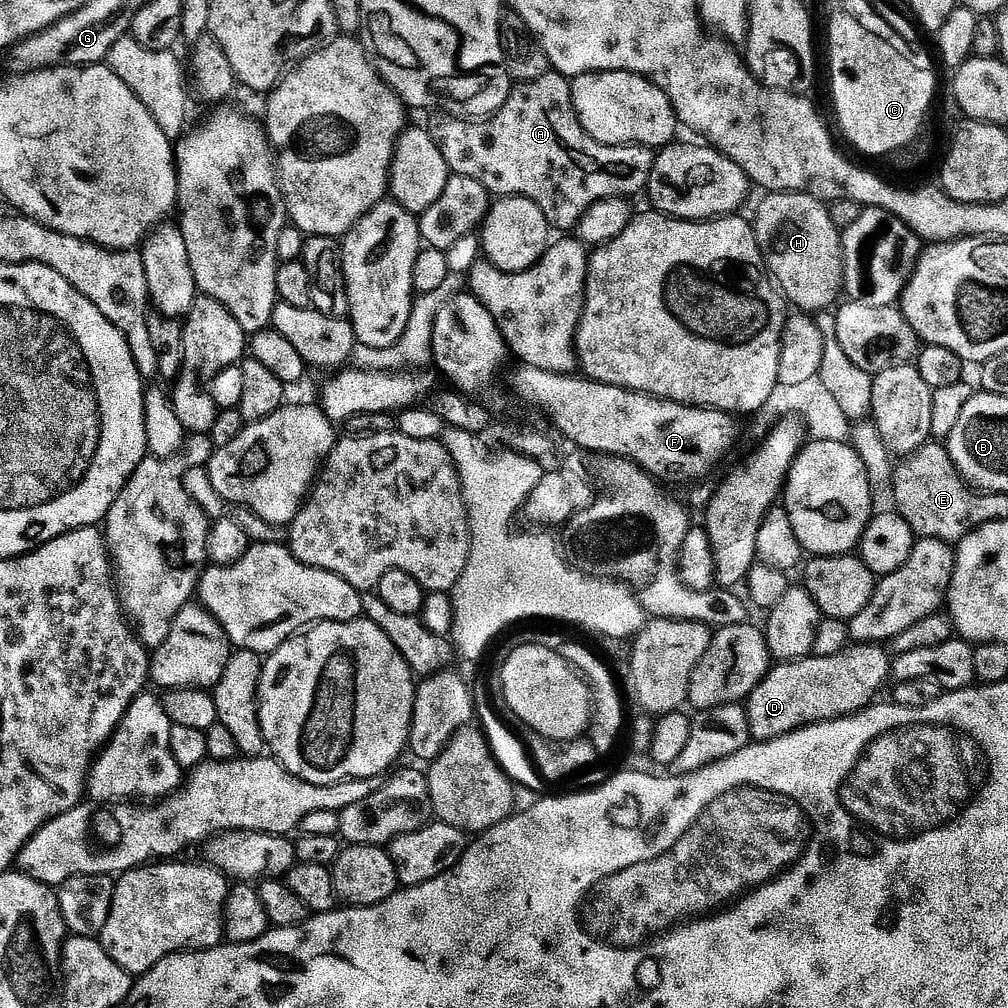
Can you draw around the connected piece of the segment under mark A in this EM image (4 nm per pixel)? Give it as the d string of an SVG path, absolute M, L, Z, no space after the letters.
M549 70L538 78L533 80L525 80L517 83L509 94L506 103L499 110L487 118L444 118L437 128L434 128L436 137L436 145L442 150L442 154L446 158L449 169L457 176L465 176L466 178L474 178L478 182L482 182L482 186L486 186L489 193L495 194L497 197L506 196L525 196L530 198L544 212L544 217L548 219L549 225L553 229L556 228L572 228L575 229L579 225L580 219L586 214L586 210L590 210L590 206L594 206L594 202L602 202L611 196L623 196L625 198L635 197L635 192L643 193L648 187L648 179L652 173L652 162L654 159L653 149L643 146L633 146L630 144L619 144L618 146L610 146L598 142L594 138L590 138L590 134L586 134L586 130L580 124L580 118L576 115L574 106L572 105L572 85L569 77L560 75L555 70Z

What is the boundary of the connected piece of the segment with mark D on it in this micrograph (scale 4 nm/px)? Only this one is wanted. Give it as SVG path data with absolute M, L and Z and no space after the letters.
M860 642L857 648L844 650L836 656L817 656L802 660L780 662L769 671L768 677L748 695L746 707L748 721L752 731L752 740L763 742L777 740L788 732L796 732L799 728L807 728L809 724L825 724L827 720L841 720L843 716L855 716L863 712L877 699L880 687L890 680L890 656L883 652L876 642Z

